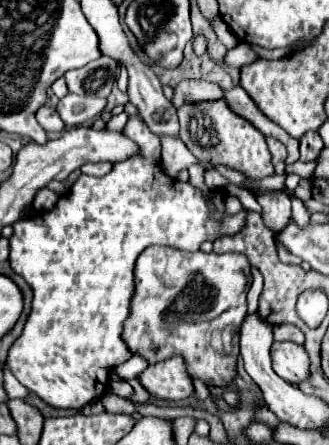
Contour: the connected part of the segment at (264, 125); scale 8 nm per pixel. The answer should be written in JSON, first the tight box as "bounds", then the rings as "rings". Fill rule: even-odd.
{"bounds":[224,87,298,165],"rings":[[[236,87],[236,89],[230,89],[226,91],[224,99],[228,101],[228,105],[232,107],[234,113],[238,113],[240,117],[248,119],[258,131],[262,131],[262,135],[266,137],[274,137],[278,141],[282,141],[288,149],[288,159],[286,159],[286,165],[292,165],[294,161],[298,161],[298,141],[294,137],[290,137],[282,127],[278,127],[276,123],[272,123],[258,107],[256,103],[252,101],[252,97],[248,93],[244,93],[242,87]]]}

